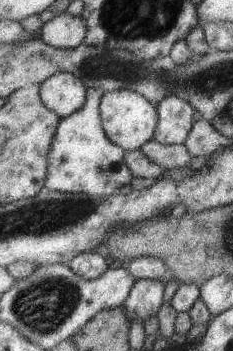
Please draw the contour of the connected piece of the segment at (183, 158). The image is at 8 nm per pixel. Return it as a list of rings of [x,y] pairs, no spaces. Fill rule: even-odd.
[[[154,139],[145,141],[139,150],[163,170],[173,167],[189,167],[192,157],[182,144],[162,145]]]

